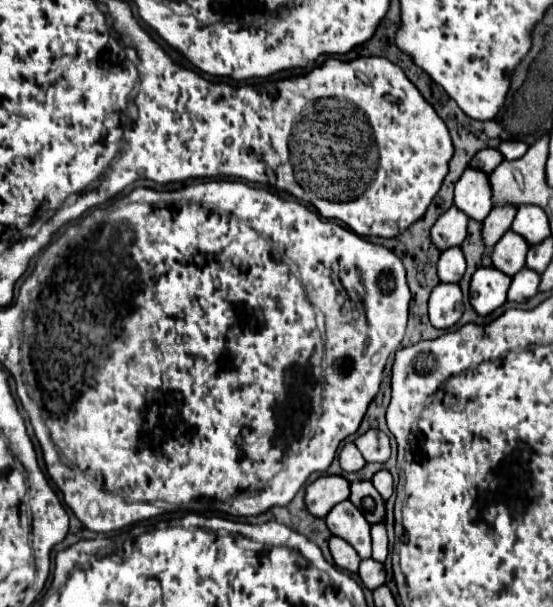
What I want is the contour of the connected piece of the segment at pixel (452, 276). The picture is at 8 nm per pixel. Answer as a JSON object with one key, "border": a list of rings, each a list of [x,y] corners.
{"border":[[[459,246],[443,250],[437,268],[439,268],[439,280],[441,282],[459,282],[463,272],[465,272],[463,250]]]}

